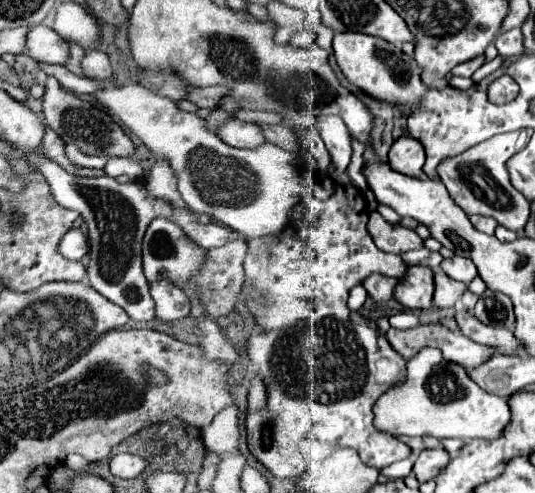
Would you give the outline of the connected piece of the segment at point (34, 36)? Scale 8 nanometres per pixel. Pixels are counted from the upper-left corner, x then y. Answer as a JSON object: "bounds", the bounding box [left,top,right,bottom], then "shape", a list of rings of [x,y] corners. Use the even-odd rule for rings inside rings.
{"bounds":[27,26,69,64],"shape":[[[33,26],[27,36],[27,56],[47,64],[65,64],[69,58],[69,44],[49,26]]]}

